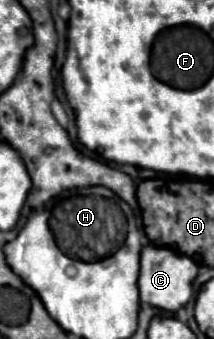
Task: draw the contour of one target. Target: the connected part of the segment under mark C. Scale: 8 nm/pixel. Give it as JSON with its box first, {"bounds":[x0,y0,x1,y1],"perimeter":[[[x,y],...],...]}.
{"bounds":[138,246,198,312],"perimeter":[[[144,246],[142,248],[142,256],[140,256],[140,278],[138,278],[138,286],[140,286],[140,300],[168,310],[168,312],[176,312],[178,308],[182,308],[194,294],[192,290],[192,282],[198,274],[198,266],[192,262],[192,258],[178,254],[170,248],[160,248],[160,246]]]}

